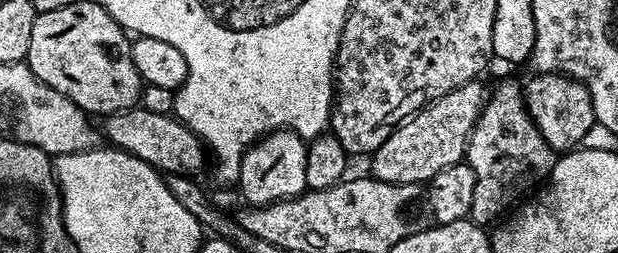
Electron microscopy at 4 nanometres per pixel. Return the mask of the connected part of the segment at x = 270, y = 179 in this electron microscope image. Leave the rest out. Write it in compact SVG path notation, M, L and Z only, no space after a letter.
M275 129L273 133L267 133L261 137L255 145L251 145L244 153L244 158L240 164L240 176L238 186L240 193L245 197L249 206L273 205L279 201L289 201L290 198L298 196L299 193L308 189L306 183L306 155L308 147L305 138L300 137L291 129Z

